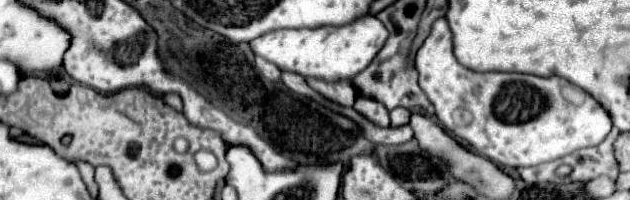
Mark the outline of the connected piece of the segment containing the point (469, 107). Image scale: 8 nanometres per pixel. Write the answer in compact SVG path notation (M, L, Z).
M438 18L432 24L428 38L418 50L418 60L416 60L418 74L420 74L418 82L434 106L434 116L438 118L440 126L446 132L452 132L454 136L466 140L480 156L486 156L500 166L512 166L512 168L538 166L544 162L558 160L580 148L596 146L608 136L612 128L610 116L592 96L590 96L590 104L584 102L582 106L578 106L580 104L578 100L570 102L566 98L566 82L562 78L540 78L532 74L508 74L508 72L480 74L480 72L466 70L456 62L452 54L450 38L452 34L448 30L446 18Z

